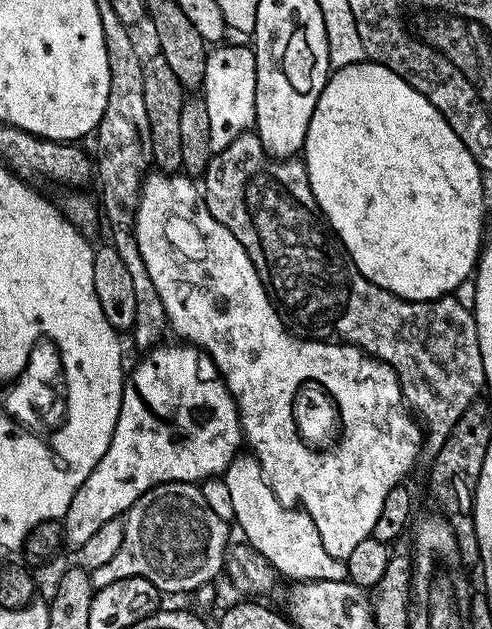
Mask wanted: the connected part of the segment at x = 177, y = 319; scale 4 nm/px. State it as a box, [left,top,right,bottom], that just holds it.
[135,171,425,562]

